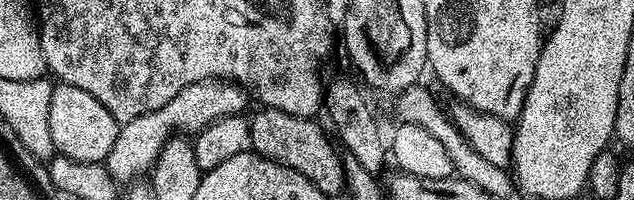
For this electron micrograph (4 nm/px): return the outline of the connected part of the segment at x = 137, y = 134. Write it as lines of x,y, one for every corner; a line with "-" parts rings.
212,79
189,83
189,87
177,91
177,95
173,95
173,99
165,103
165,107
157,107
157,111
137,115
137,119
120,124
117,141
105,160
109,175
113,175
113,179
120,183
131,183
142,178
155,168
155,160
157,155
161,155
161,147
165,147
165,143
176,131
194,135
217,119
238,117
244,112
247,101
249,102
247,90
233,81

